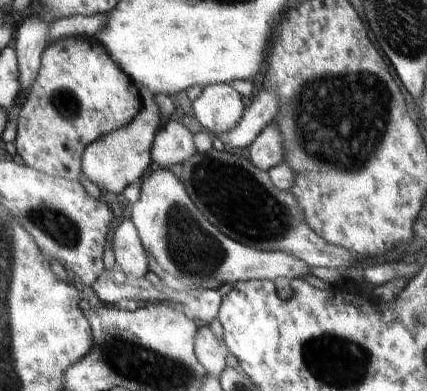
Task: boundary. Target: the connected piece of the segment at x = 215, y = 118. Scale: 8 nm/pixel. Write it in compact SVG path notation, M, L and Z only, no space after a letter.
M213 84L203 87L203 91L192 100L195 118L204 132L229 132L237 126L243 116L246 100L231 85Z

